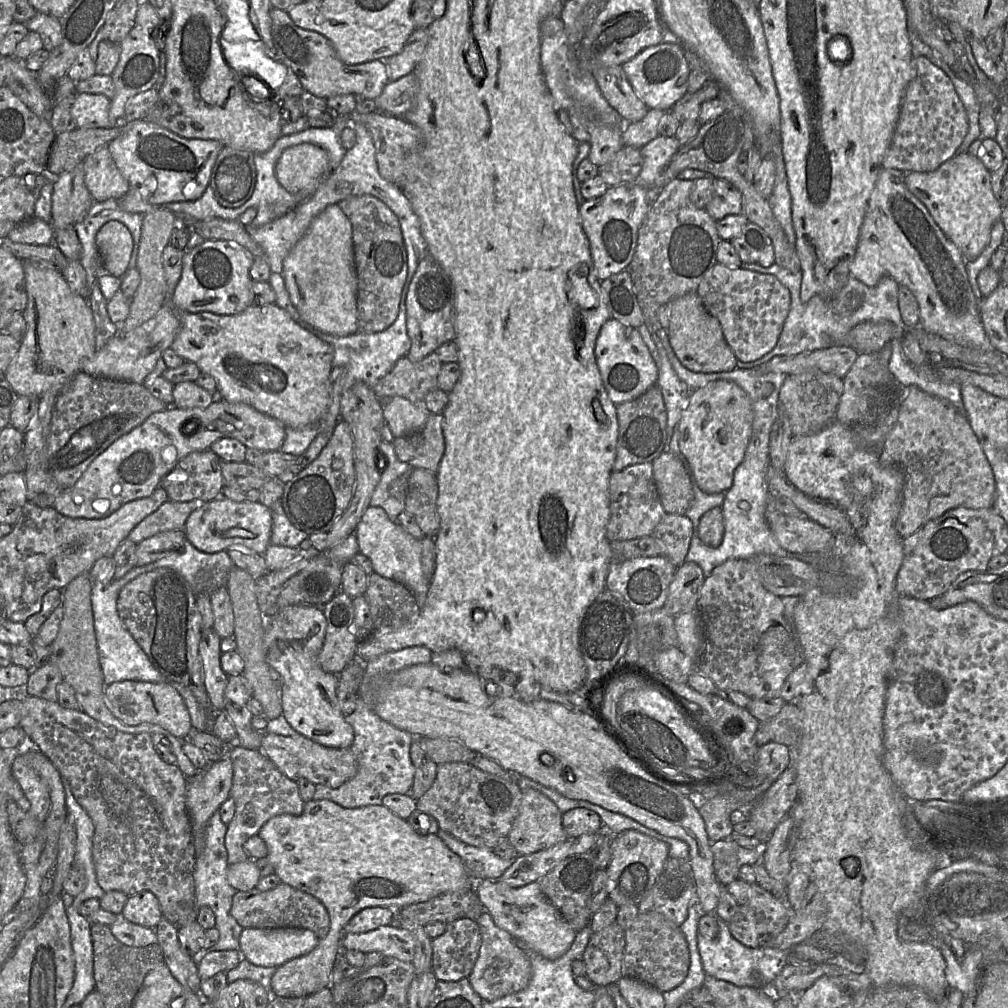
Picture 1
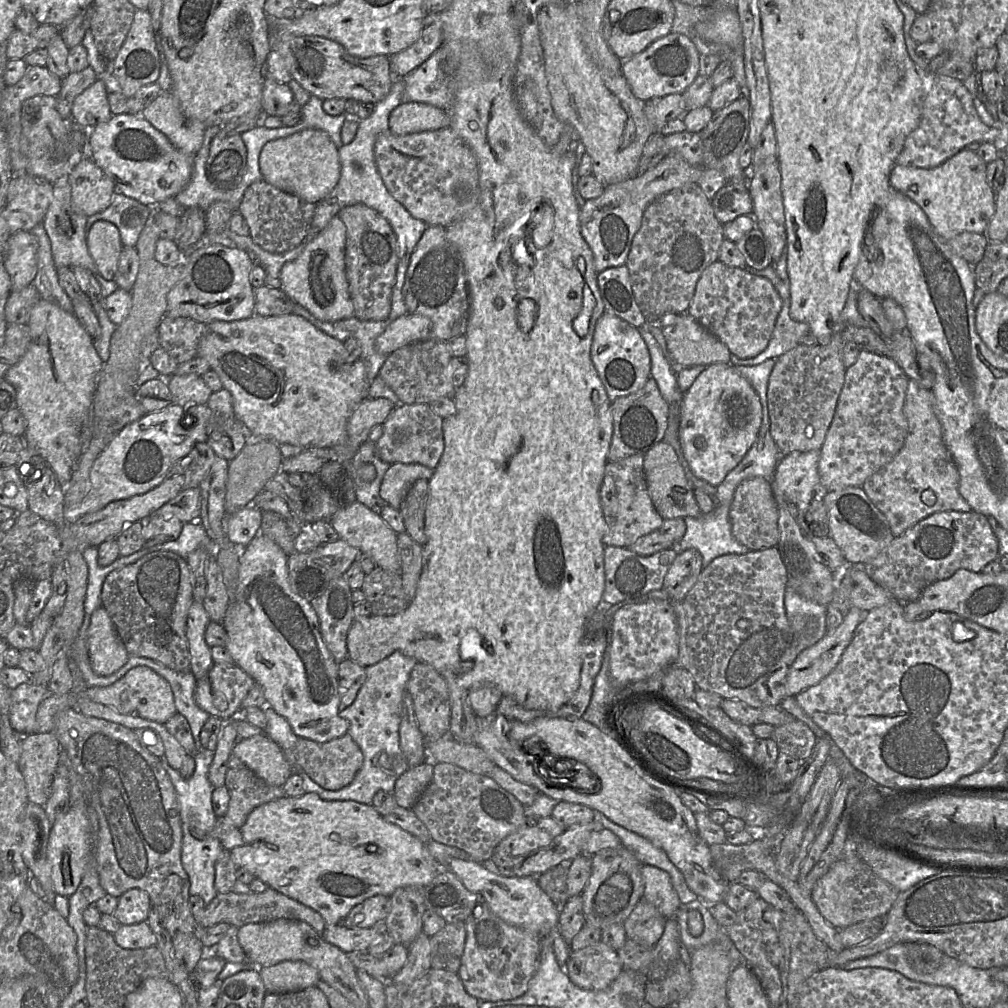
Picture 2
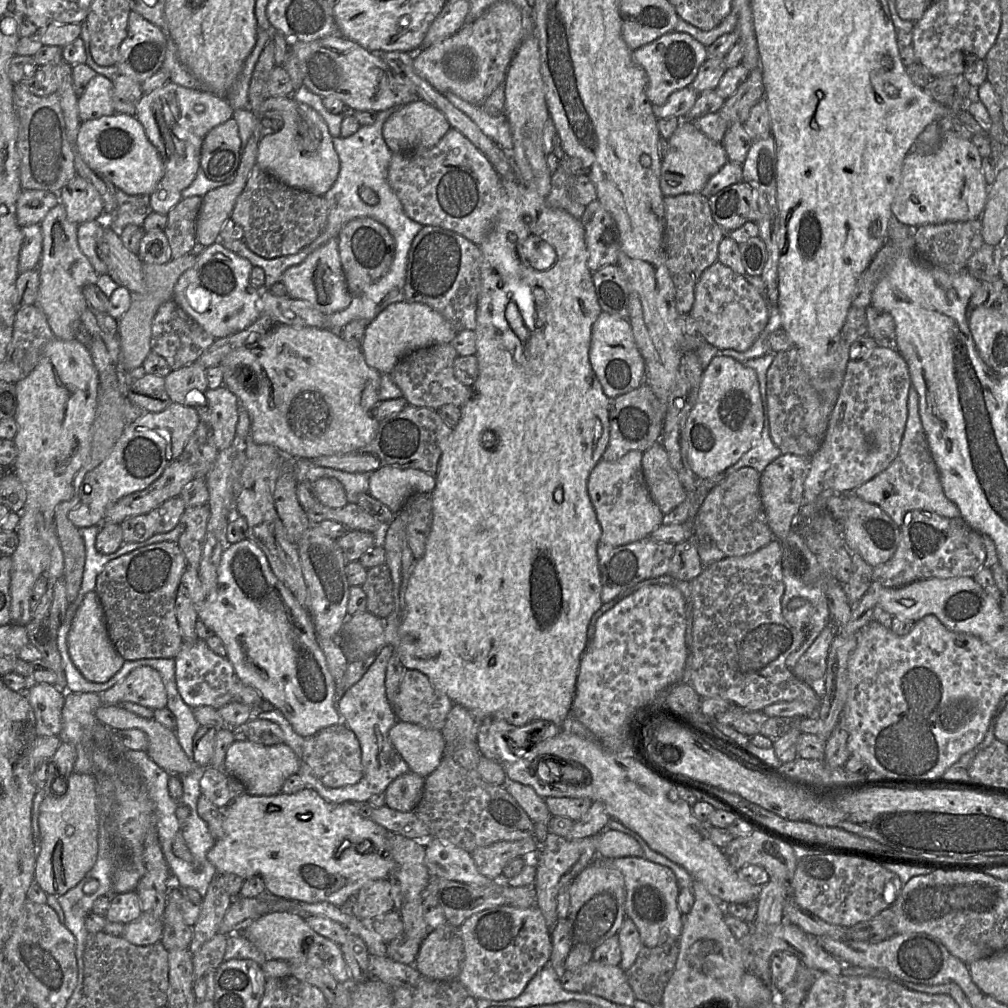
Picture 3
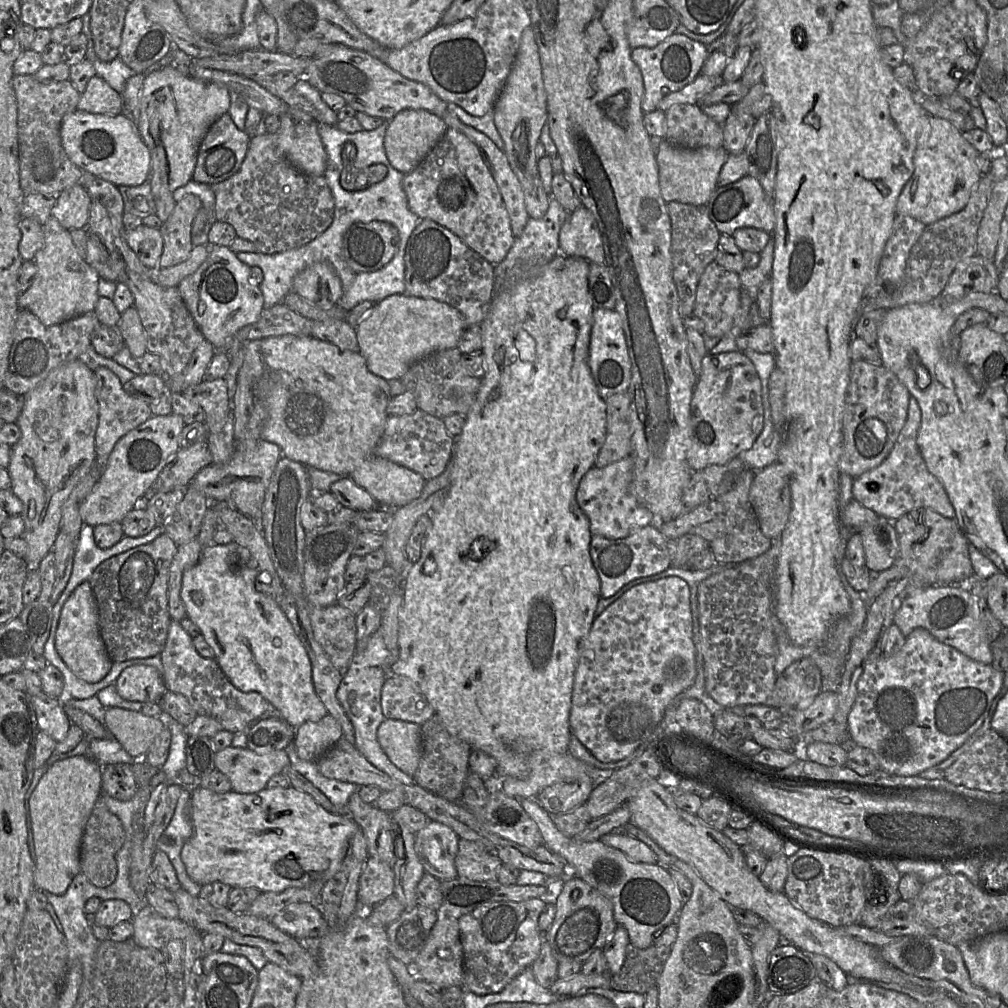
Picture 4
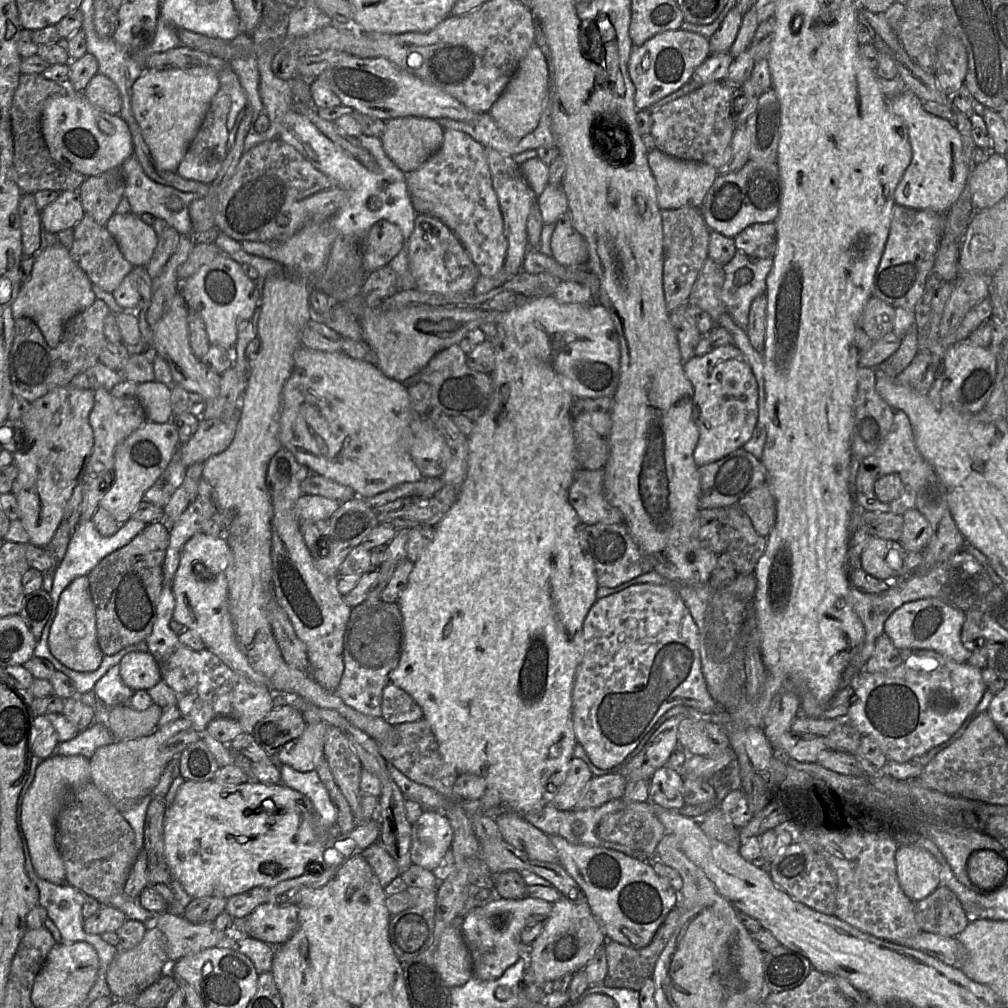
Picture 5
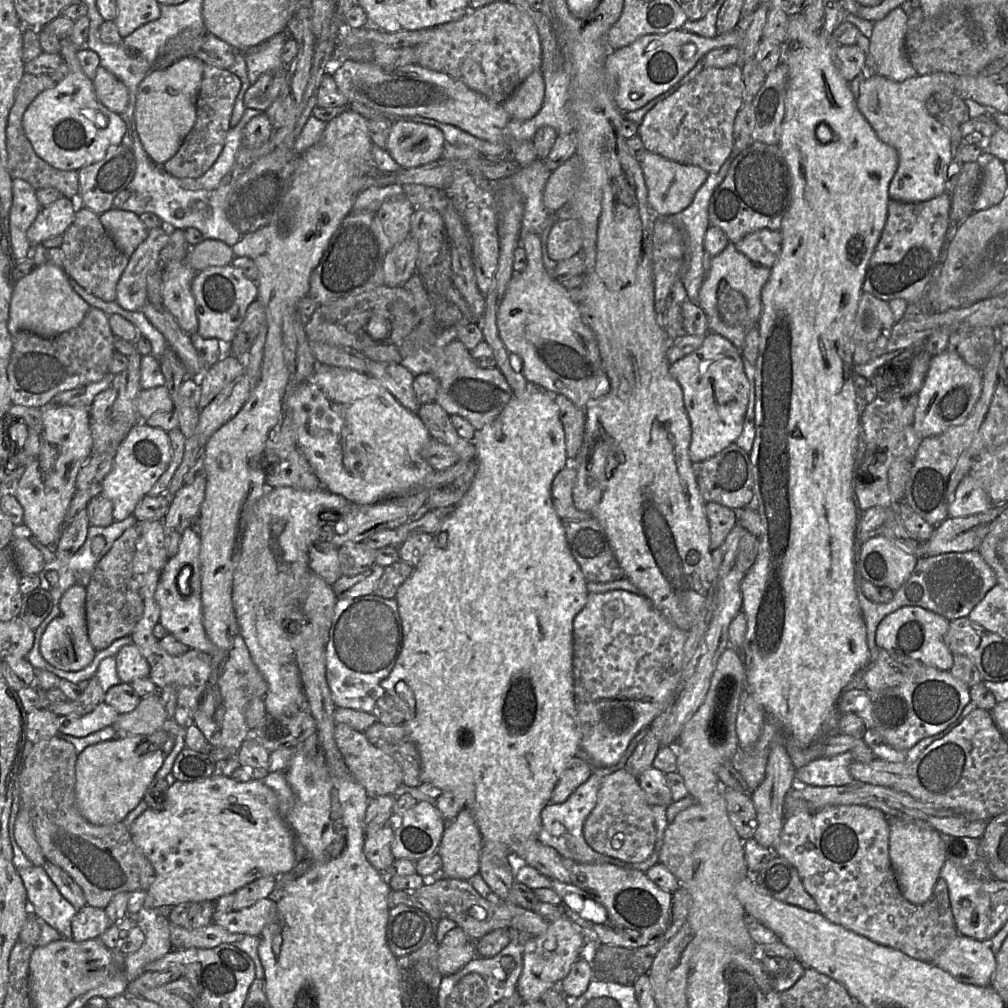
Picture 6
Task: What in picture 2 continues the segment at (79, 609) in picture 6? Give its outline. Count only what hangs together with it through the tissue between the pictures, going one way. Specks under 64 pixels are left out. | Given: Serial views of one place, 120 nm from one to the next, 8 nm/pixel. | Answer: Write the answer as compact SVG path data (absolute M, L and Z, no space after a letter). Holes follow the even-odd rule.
M103 606L91 615L87 644L91 668L99 676L115 673L128 661L126 647Z

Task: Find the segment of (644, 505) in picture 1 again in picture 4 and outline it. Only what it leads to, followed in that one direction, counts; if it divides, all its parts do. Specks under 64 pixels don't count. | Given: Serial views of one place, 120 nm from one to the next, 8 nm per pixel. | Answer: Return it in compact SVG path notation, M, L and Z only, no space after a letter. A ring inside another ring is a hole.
M626 456L603 467L593 466L581 478L576 491L576 501L589 519L591 534L609 539L621 539L639 527L654 524L652 512L640 504L630 490L634 460Z

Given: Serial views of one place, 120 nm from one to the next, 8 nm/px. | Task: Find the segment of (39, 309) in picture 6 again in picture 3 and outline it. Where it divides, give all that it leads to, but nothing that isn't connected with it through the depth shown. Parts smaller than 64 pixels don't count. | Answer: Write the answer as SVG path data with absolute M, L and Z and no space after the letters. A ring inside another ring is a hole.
M59 202L39 224L42 232L42 252L38 264L39 290L34 305L46 315L55 338L75 339L76 328L81 316L88 307L83 289L86 285L96 284L99 274L82 253L77 241L78 225L67 219L65 207Z

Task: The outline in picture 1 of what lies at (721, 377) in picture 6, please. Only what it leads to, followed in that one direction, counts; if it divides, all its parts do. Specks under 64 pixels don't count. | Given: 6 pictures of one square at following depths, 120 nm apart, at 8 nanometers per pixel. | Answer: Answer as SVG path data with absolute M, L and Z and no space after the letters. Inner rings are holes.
M715 380L691 391L678 423L678 443L701 490L715 494L726 493L731 488L734 472L743 461L751 438L753 418L754 412L750 398L740 386L732 381Z

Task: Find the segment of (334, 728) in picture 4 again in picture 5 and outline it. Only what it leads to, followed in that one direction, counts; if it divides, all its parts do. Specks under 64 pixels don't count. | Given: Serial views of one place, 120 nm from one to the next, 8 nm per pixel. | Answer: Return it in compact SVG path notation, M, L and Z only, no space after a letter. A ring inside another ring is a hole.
M323 721L306 724L302 735L294 744L279 752L274 758L280 765L288 765L300 772L316 769L319 762L325 758L324 744L328 724Z

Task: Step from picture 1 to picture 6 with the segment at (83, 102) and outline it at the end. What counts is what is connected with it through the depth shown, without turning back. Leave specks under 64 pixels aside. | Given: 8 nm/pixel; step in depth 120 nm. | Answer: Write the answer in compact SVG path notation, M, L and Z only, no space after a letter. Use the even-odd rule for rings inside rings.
M99 65L92 82L102 105L117 114L125 111L129 101L128 90L114 74Z

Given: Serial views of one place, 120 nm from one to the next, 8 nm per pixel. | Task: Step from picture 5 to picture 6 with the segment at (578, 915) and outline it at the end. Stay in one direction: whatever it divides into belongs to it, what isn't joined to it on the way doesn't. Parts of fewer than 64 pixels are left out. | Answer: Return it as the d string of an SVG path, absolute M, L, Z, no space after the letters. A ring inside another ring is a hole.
M567 916L549 923L547 931L535 937L534 945L527 948L523 957L523 971L517 982L517 994L524 1005L537 1002L551 988L568 975L572 965L582 957L588 936Z

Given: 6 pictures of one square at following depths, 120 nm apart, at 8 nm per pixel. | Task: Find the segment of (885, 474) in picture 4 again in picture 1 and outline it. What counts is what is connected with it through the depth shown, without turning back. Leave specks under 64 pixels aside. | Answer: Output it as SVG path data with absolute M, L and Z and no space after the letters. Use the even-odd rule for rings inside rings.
M918 387L904 388L905 397L896 423L888 433L879 456L880 463L898 467L904 473L901 508L895 524L897 532L903 538L917 532L928 521L942 516L948 510L958 507L992 507L996 492L992 469L967 418L946 401Z

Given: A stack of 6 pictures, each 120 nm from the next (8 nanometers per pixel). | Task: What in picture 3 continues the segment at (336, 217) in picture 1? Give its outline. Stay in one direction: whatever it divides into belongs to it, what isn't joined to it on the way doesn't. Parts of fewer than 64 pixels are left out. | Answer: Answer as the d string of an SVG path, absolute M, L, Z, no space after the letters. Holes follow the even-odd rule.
M337 237L317 248L300 264L286 269L280 282L286 287L289 296L309 303L325 315L344 310L352 300L341 265Z

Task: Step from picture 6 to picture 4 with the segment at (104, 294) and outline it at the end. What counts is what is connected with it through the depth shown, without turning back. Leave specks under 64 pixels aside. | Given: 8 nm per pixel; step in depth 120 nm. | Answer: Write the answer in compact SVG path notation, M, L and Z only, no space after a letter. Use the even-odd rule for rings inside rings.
M91 233L87 236L84 260L100 278L110 282L118 283L118 277L126 266L119 251L109 253L98 237Z

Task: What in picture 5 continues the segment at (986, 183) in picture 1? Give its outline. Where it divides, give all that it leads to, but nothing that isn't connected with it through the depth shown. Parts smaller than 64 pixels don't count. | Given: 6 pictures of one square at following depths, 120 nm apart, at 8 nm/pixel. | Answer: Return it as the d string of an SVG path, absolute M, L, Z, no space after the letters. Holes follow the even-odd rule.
M909 89L888 98L888 107L905 123L912 152L911 162L894 190L895 203L945 214L966 189L973 169L964 155L959 131L948 120L924 111L922 101Z

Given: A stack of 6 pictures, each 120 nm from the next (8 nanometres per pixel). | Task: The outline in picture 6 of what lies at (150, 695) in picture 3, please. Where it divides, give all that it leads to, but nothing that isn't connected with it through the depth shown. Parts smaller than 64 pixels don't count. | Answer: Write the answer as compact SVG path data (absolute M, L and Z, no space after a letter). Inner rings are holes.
M134 643L123 646L115 655L115 660L117 674L123 683L148 678L149 663Z

